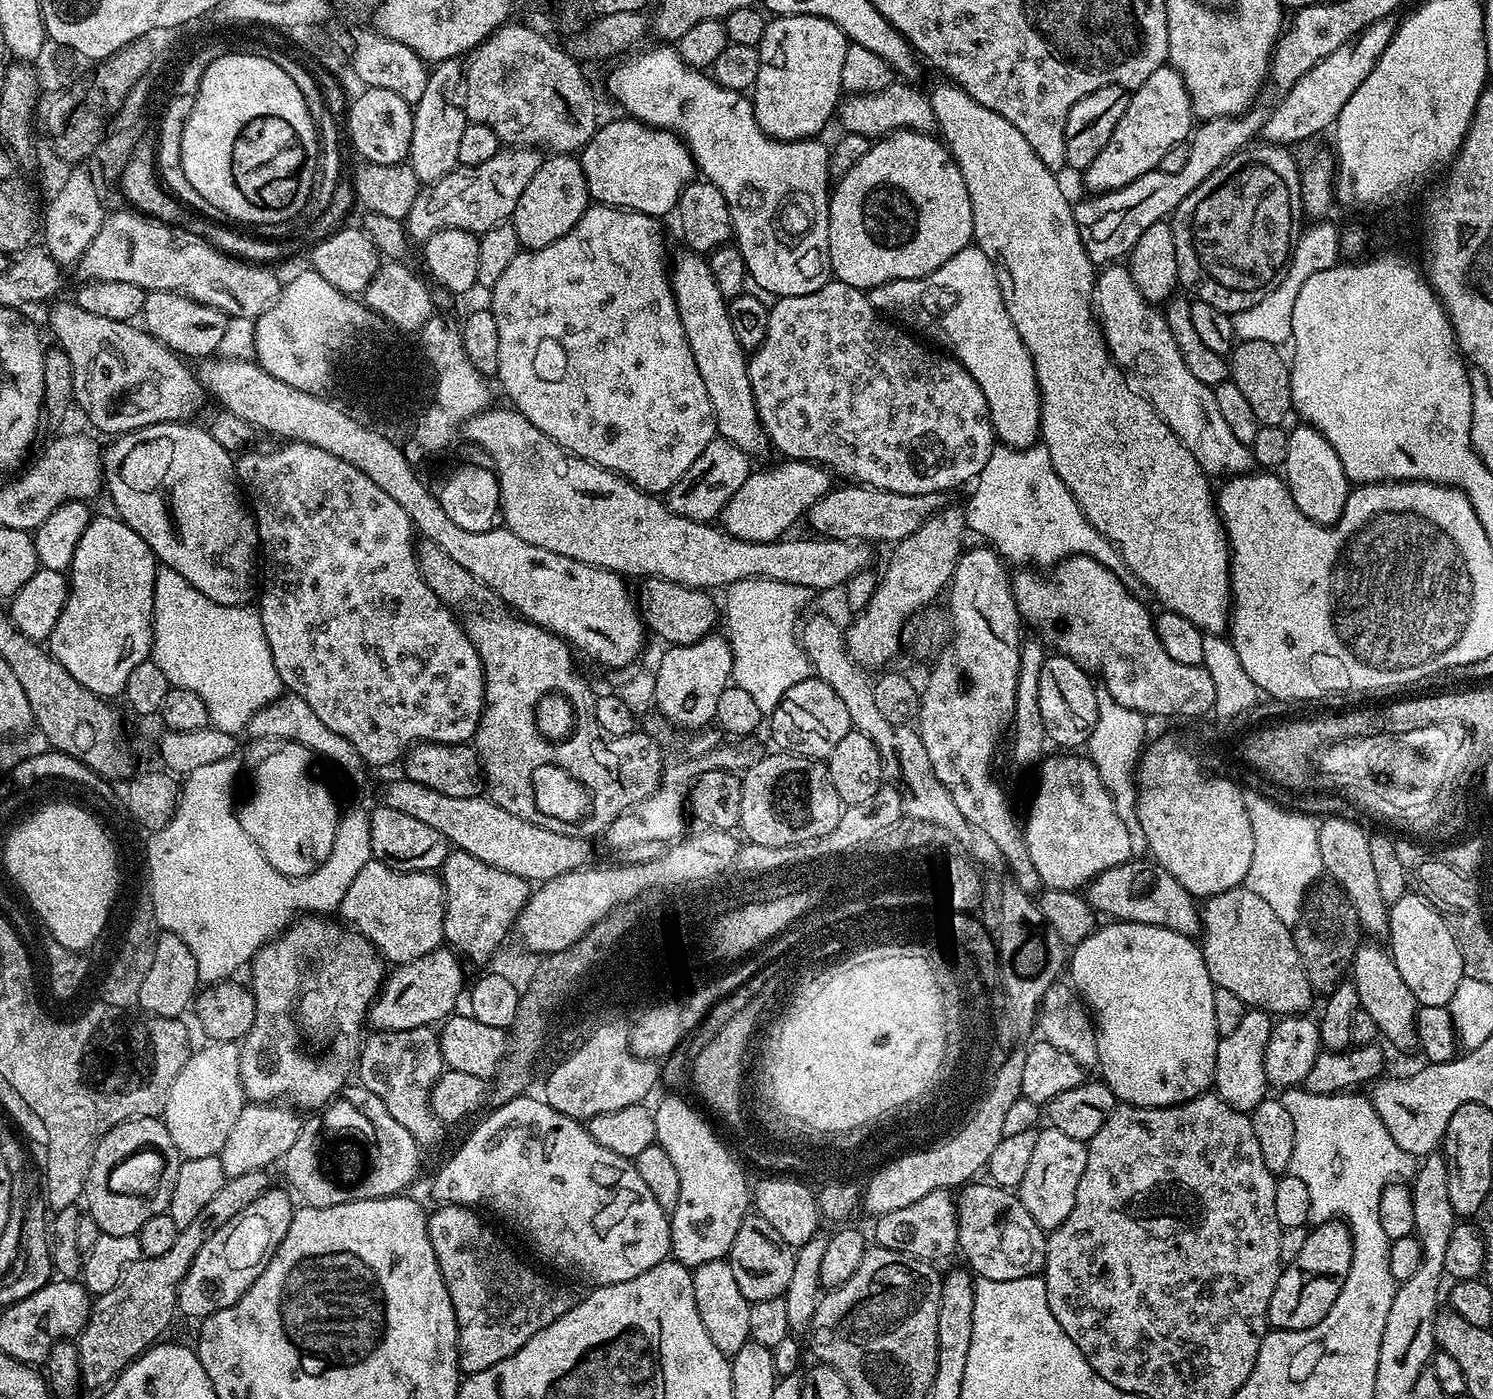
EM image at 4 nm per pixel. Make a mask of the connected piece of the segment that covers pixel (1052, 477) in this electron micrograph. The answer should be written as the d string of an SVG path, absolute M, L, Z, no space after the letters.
M1043 443L1019 450L1007 446L993 448L990 462L982 466L972 490L968 504L963 505L967 531L977 532L984 539L981 541L995 548L1010 564L1052 566L1070 556L1089 556L1113 570L1121 567L1116 545L1094 530L1086 514L1082 514L1074 494L1058 478L1054 462L1050 462L1050 450Z

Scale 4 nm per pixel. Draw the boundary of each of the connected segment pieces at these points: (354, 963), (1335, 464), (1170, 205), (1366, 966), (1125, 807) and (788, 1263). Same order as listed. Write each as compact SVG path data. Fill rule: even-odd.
M324 914L301 915L295 922L289 924L279 936L269 940L267 944L263 944L250 961L250 969L252 968L250 991L251 996L256 1000L256 1009L254 1010L253 1025L250 1026L248 1032L245 1033L238 1044L240 1049L238 1074L244 1087L245 1097L249 1101L258 1104L271 1104L283 1101L285 1099L283 1096L297 1096L298 1099L305 1100L308 1104L321 1103L320 1105L323 1105L325 1102L335 1100L345 1091L346 1085L344 1083L347 1082L348 1075L351 1072L353 1075L354 1069L357 1067L362 1041L366 1036L364 1028L368 1019L368 1009L375 997L379 995L386 979L386 971L384 972L386 961L363 934L345 926L343 923L337 922L335 919L333 920Z
M1311 426L1299 427L1289 431L1290 450L1286 450L1282 476L1294 498L1294 506L1298 506L1298 510L1315 524L1331 526L1342 518L1350 481L1342 470L1342 462L1338 462L1338 454L1334 454L1334 446L1326 442L1321 432Z
M1253 106L1239 118L1214 118L1203 121L1191 133L1188 144L1186 166L1175 174L1166 174L1159 170L1142 174L1142 178L1134 178L1126 186L1113 192L1101 192L1093 195L1092 200L1084 200L1075 205L1076 225L1082 246L1092 260L1093 265L1107 266L1121 258L1127 257L1132 251L1134 242L1142 238L1142 230L1146 226L1154 226L1154 222L1168 220L1172 213L1218 166L1222 166L1237 152L1253 143L1252 135L1259 133L1264 127L1265 109ZM1200 128L1200 129L1199 129Z
M1361 942L1356 947L1350 965L1350 976L1358 990L1360 1007L1378 1022L1378 1030L1383 1039L1388 1039L1396 1048L1417 1047L1416 1043L1416 1009L1418 1007L1414 994L1410 994L1410 986L1402 982L1402 974L1398 974L1398 966L1394 966L1391 951L1376 942Z
M1103 686L1097 687L1096 697L1098 698L1098 718L1094 722L1094 730L1086 745L1086 755L1098 770L1098 778L1102 778L1106 790L1112 795L1114 810L1118 812L1118 818L1122 820L1128 831L1133 853L1140 854L1147 849L1148 843L1142 834L1142 826L1138 822L1136 809L1138 784L1134 777L1137 775L1140 757L1146 747L1144 735L1148 732L1149 721L1143 712L1116 704L1112 695Z
M749 1214L738 1226L738 1234L734 1234L734 1242L726 1259L730 1270L734 1270L742 1298L755 1302L784 1295L784 1291L790 1286L790 1274L794 1274L795 1257L793 1245L787 1244L782 1234L778 1234L778 1230L774 1230L774 1226L766 1222L766 1218Z

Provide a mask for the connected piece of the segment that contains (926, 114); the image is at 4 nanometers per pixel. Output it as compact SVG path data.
M894 82L877 92L845 95L838 105L838 120L839 116L844 132L862 134L869 138L883 138L901 130L929 134L937 131L936 115L929 93L919 92L912 82Z

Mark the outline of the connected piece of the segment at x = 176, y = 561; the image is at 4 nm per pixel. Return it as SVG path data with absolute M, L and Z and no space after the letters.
M194 422L155 424L154 426L139 428L137 432L131 433L130 440L132 440L132 445L129 446L128 453L126 453L117 464L109 463L104 469L106 496L108 492L109 498L112 499L113 506L116 507L116 509L114 509L115 515L123 520L125 524L129 524L129 526L144 539L146 546L150 546L150 550L163 567L174 570L178 574L182 574L182 578L186 578L186 582L190 582L190 586L194 586L199 592L206 594L206 598L210 598L222 606L234 606L235 608L248 606L251 605L254 600L252 571L254 571L255 568L257 571L258 568L260 536L256 532L256 518L246 507L245 501L242 499L242 492L238 487L238 481L236 479L236 465L234 463L233 453L220 446L218 442L211 437L207 427L202 426L202 428L198 428L197 426L198 424Z

